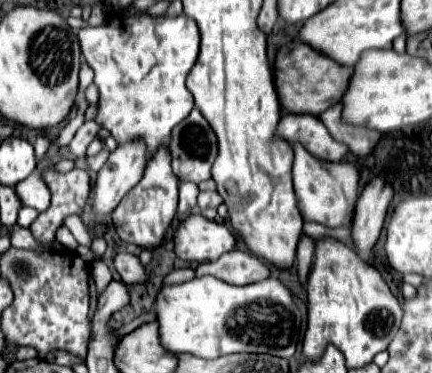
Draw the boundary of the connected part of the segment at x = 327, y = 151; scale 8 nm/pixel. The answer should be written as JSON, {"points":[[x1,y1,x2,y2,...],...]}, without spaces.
{"points":[[283,115,279,125,277,125,277,133,281,133,281,137,285,137,285,141,289,141,289,145,295,145,297,141,317,159,321,161,341,161,343,155,349,151,343,143,335,141,329,133,327,127,321,123,319,117,313,115]]}

